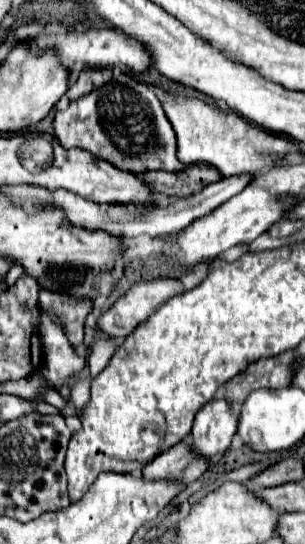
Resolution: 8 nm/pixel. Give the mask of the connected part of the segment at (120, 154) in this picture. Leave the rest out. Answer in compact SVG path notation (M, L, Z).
M116 74L114 80L110 80L106 86L86 94L84 98L70 102L66 110L58 110L54 118L54 132L56 138L64 148L82 148L96 158L104 158L106 162L118 166L120 170L128 172L148 172L148 170L166 170L176 172L182 170L184 164L176 158L176 134L172 130L172 124L168 122L164 108L156 94L142 82L136 82L134 78L128 78L126 74Z

